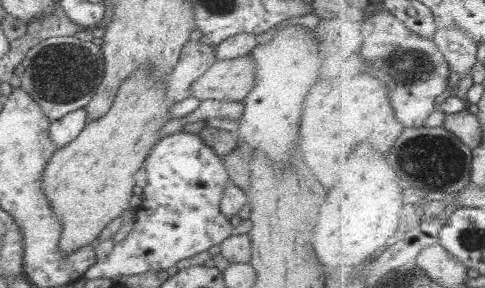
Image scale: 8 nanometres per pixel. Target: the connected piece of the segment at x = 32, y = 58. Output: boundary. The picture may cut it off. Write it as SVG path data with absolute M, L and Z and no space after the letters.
M48 36L30 47L20 61L23 73L20 88L39 105L41 111L55 121L70 111L83 108L93 97L104 74L100 46L73 36Z

